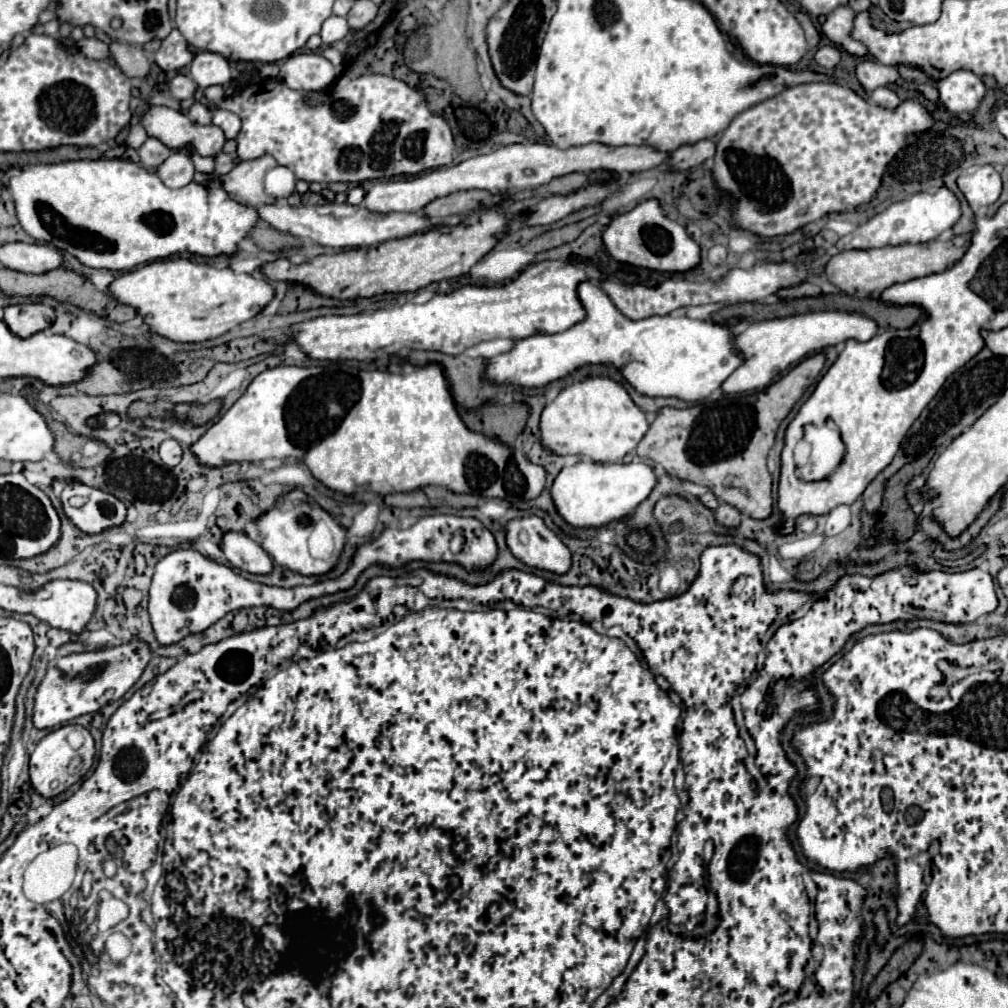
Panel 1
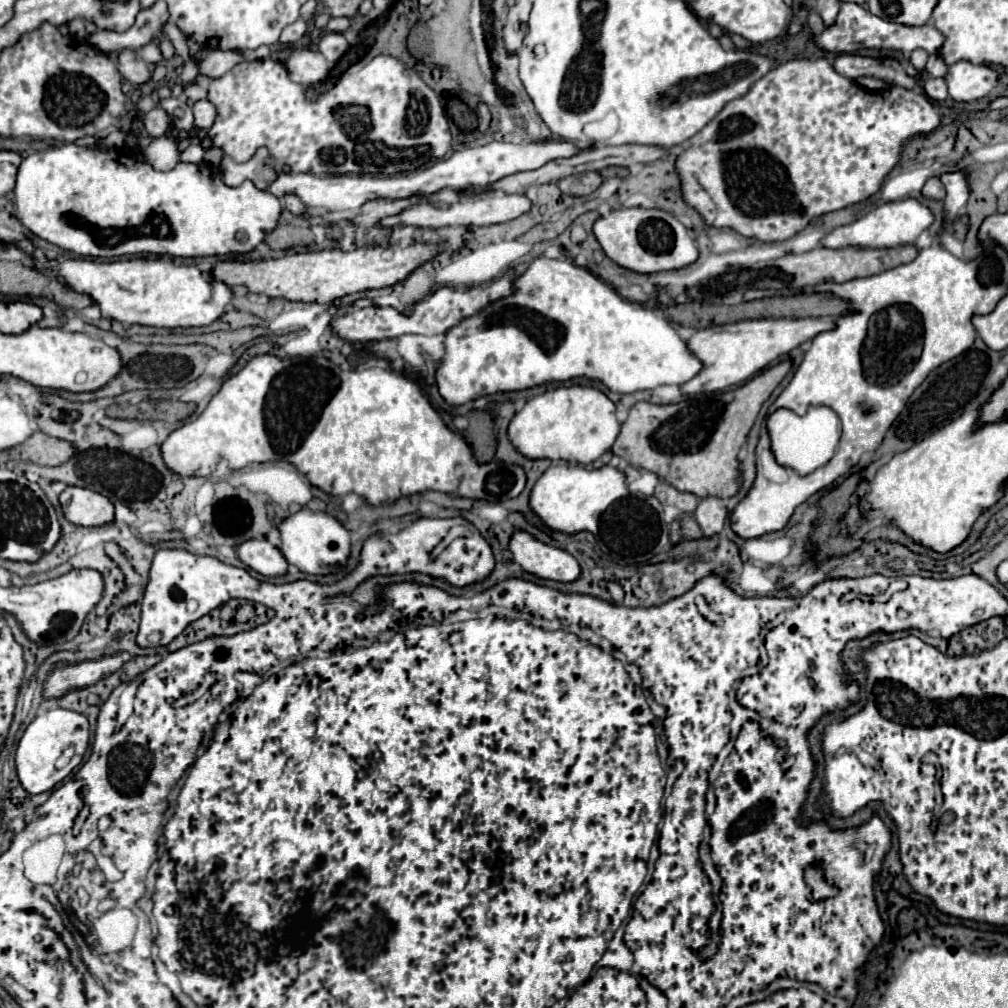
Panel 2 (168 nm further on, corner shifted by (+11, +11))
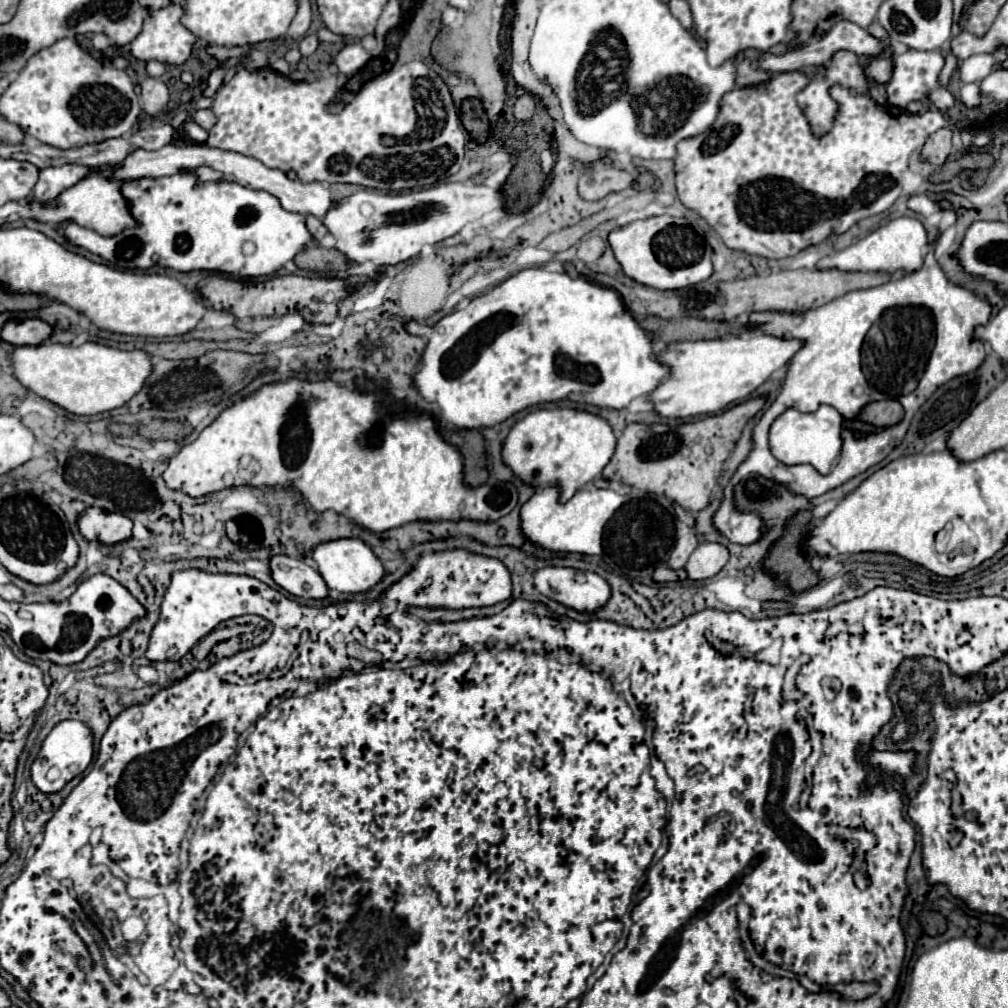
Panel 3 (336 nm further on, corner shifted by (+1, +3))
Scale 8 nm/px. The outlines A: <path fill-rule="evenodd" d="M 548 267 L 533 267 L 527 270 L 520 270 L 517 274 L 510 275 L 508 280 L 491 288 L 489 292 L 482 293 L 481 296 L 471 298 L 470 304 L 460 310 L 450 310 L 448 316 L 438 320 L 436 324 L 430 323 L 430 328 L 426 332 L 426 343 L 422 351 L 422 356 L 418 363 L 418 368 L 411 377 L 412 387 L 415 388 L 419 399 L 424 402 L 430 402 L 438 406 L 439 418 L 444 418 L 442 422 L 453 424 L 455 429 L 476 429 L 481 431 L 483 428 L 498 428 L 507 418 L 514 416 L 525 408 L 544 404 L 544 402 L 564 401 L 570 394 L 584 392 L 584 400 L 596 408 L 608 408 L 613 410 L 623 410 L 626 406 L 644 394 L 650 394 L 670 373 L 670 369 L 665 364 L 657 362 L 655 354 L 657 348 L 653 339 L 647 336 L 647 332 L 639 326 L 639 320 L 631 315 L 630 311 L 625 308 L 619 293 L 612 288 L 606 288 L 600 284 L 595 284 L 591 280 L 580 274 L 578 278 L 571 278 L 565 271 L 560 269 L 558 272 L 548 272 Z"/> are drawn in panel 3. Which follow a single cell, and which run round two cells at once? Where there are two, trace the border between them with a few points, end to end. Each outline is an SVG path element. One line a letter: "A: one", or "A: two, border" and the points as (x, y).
A: one

